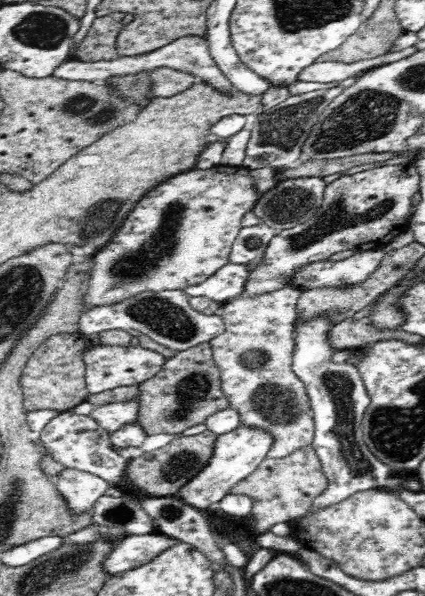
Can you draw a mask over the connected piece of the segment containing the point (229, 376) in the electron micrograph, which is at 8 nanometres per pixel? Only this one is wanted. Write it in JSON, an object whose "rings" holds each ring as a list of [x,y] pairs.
{"rings":[[[290,285],[279,291],[266,293],[254,298],[236,298],[222,304],[225,329],[218,337],[209,341],[214,364],[220,370],[222,393],[230,400],[229,407],[240,414],[240,423],[254,428],[262,428],[271,434],[274,444],[268,457],[280,459],[294,453],[304,445],[311,445],[315,435],[315,425],[310,400],[303,381],[293,372],[294,319],[297,317],[297,302],[301,291]]]}

